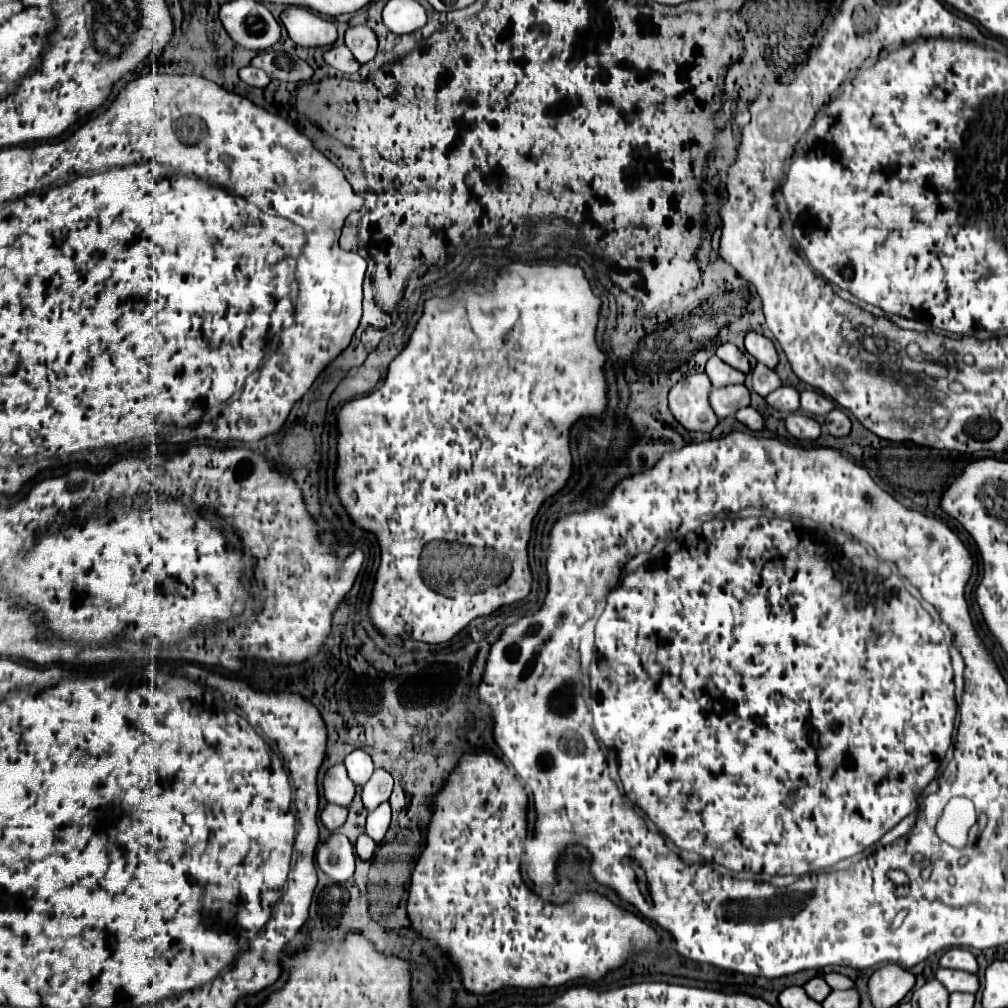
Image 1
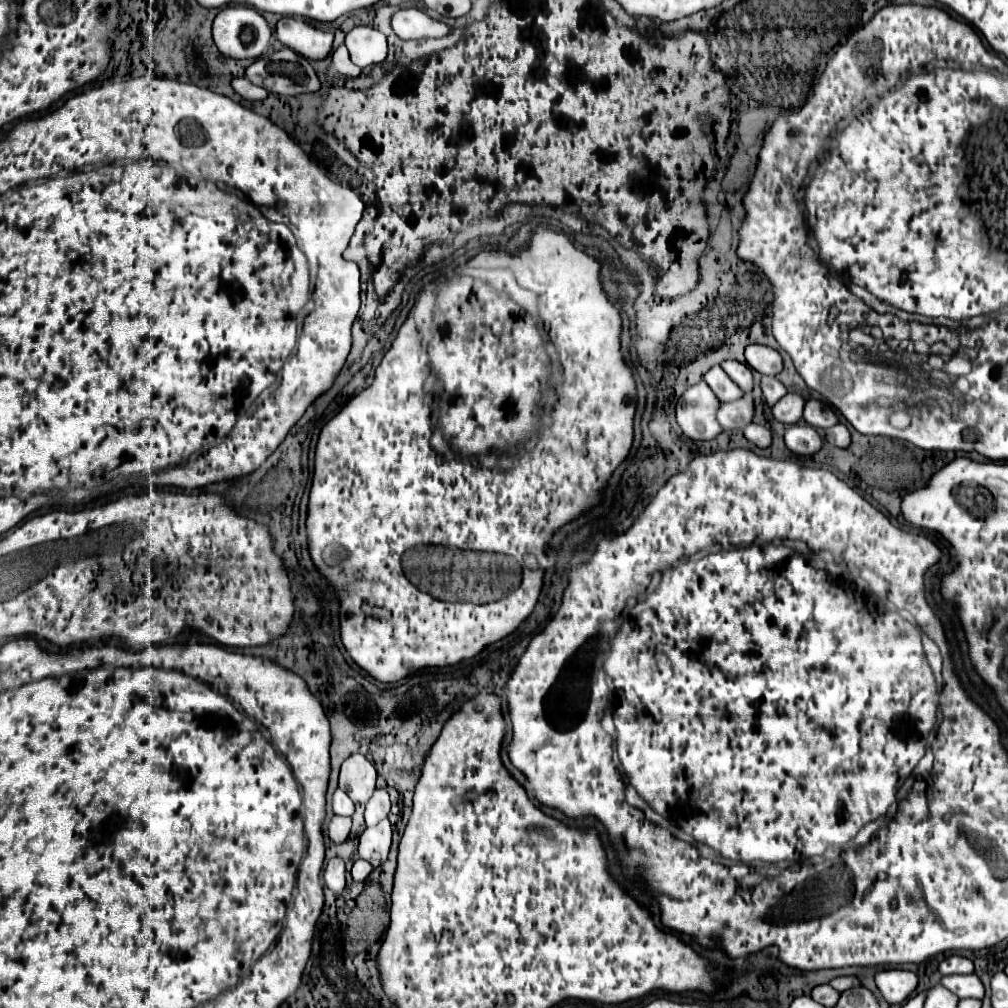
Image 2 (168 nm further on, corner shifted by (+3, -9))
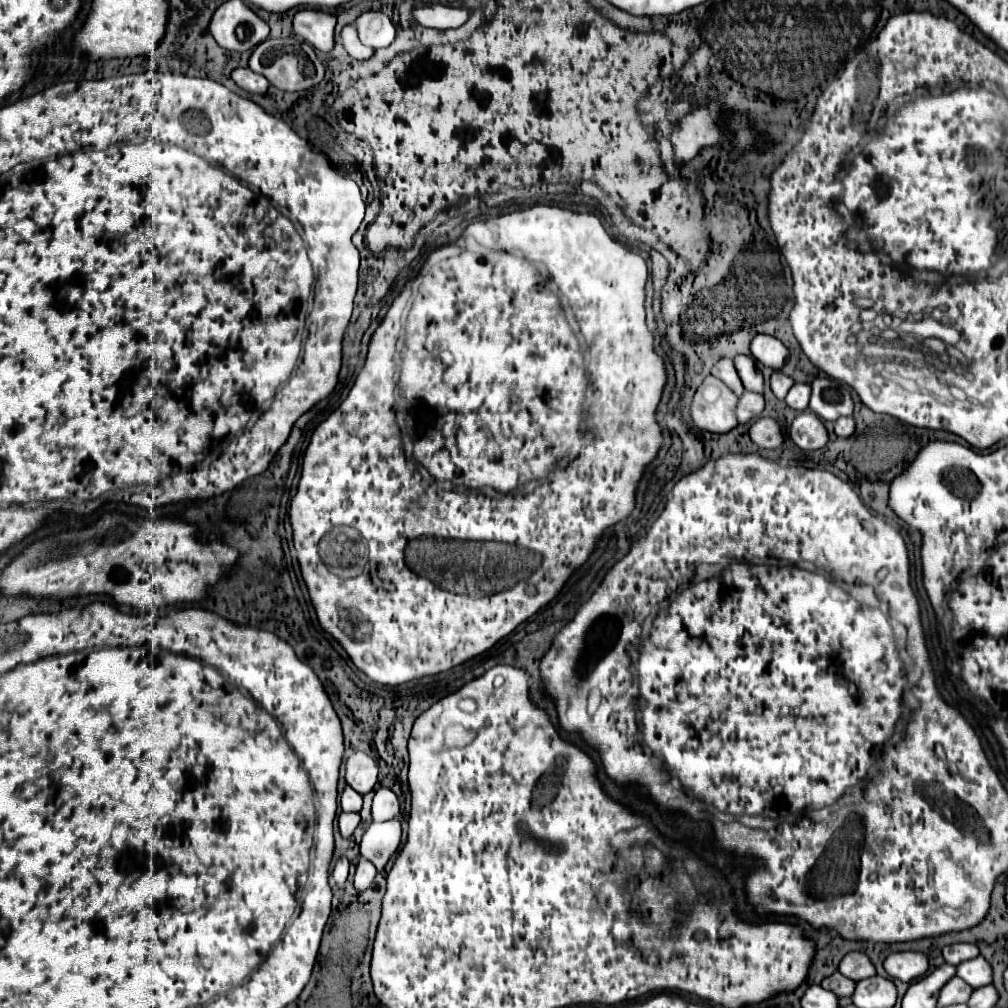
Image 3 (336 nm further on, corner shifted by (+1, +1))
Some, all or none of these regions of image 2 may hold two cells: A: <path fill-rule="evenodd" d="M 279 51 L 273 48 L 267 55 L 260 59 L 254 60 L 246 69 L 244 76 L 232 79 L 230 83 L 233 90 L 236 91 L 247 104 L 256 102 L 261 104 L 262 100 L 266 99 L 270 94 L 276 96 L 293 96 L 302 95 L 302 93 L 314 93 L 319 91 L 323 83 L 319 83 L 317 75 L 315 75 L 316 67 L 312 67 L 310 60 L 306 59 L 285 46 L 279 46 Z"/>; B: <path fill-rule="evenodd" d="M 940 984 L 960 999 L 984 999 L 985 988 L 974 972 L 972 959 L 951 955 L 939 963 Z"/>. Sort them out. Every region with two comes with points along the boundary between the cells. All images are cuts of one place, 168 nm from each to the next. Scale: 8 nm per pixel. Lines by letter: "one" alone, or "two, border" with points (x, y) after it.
A: two, border (244, 75), (254, 84), (262, 86), (269, 94)
B: two, border (974, 972), (956, 973), (941, 977)

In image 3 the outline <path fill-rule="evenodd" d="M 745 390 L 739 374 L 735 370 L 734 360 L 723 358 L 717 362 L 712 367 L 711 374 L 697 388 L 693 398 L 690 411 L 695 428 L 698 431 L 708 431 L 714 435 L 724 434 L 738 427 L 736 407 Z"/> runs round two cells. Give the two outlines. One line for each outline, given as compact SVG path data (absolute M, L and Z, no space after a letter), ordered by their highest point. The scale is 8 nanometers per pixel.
M723 358L712 367L711 374L725 383L732 393L737 395L737 398L742 397L745 392L739 374L735 370L734 360Z
M713 374L703 380L694 396L690 411L692 423L698 431L714 435L738 427L736 407L739 398Z

